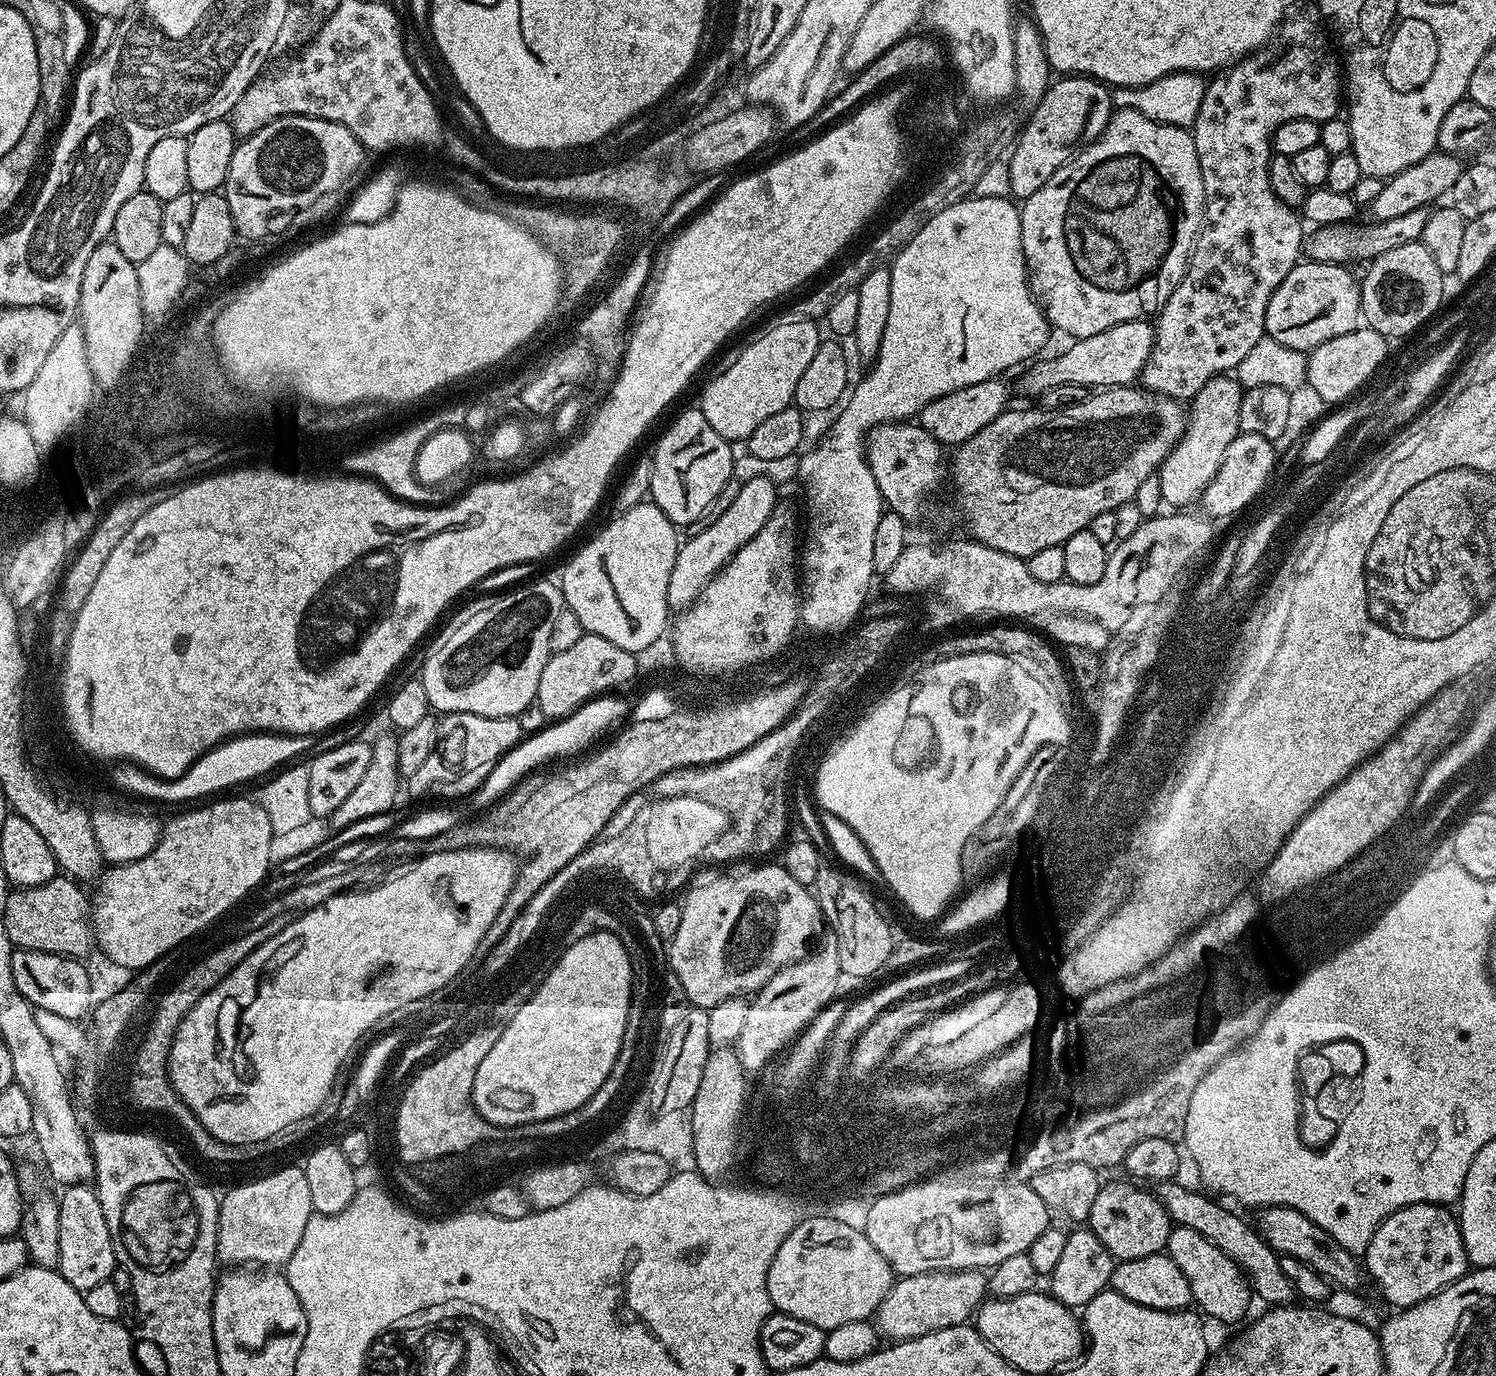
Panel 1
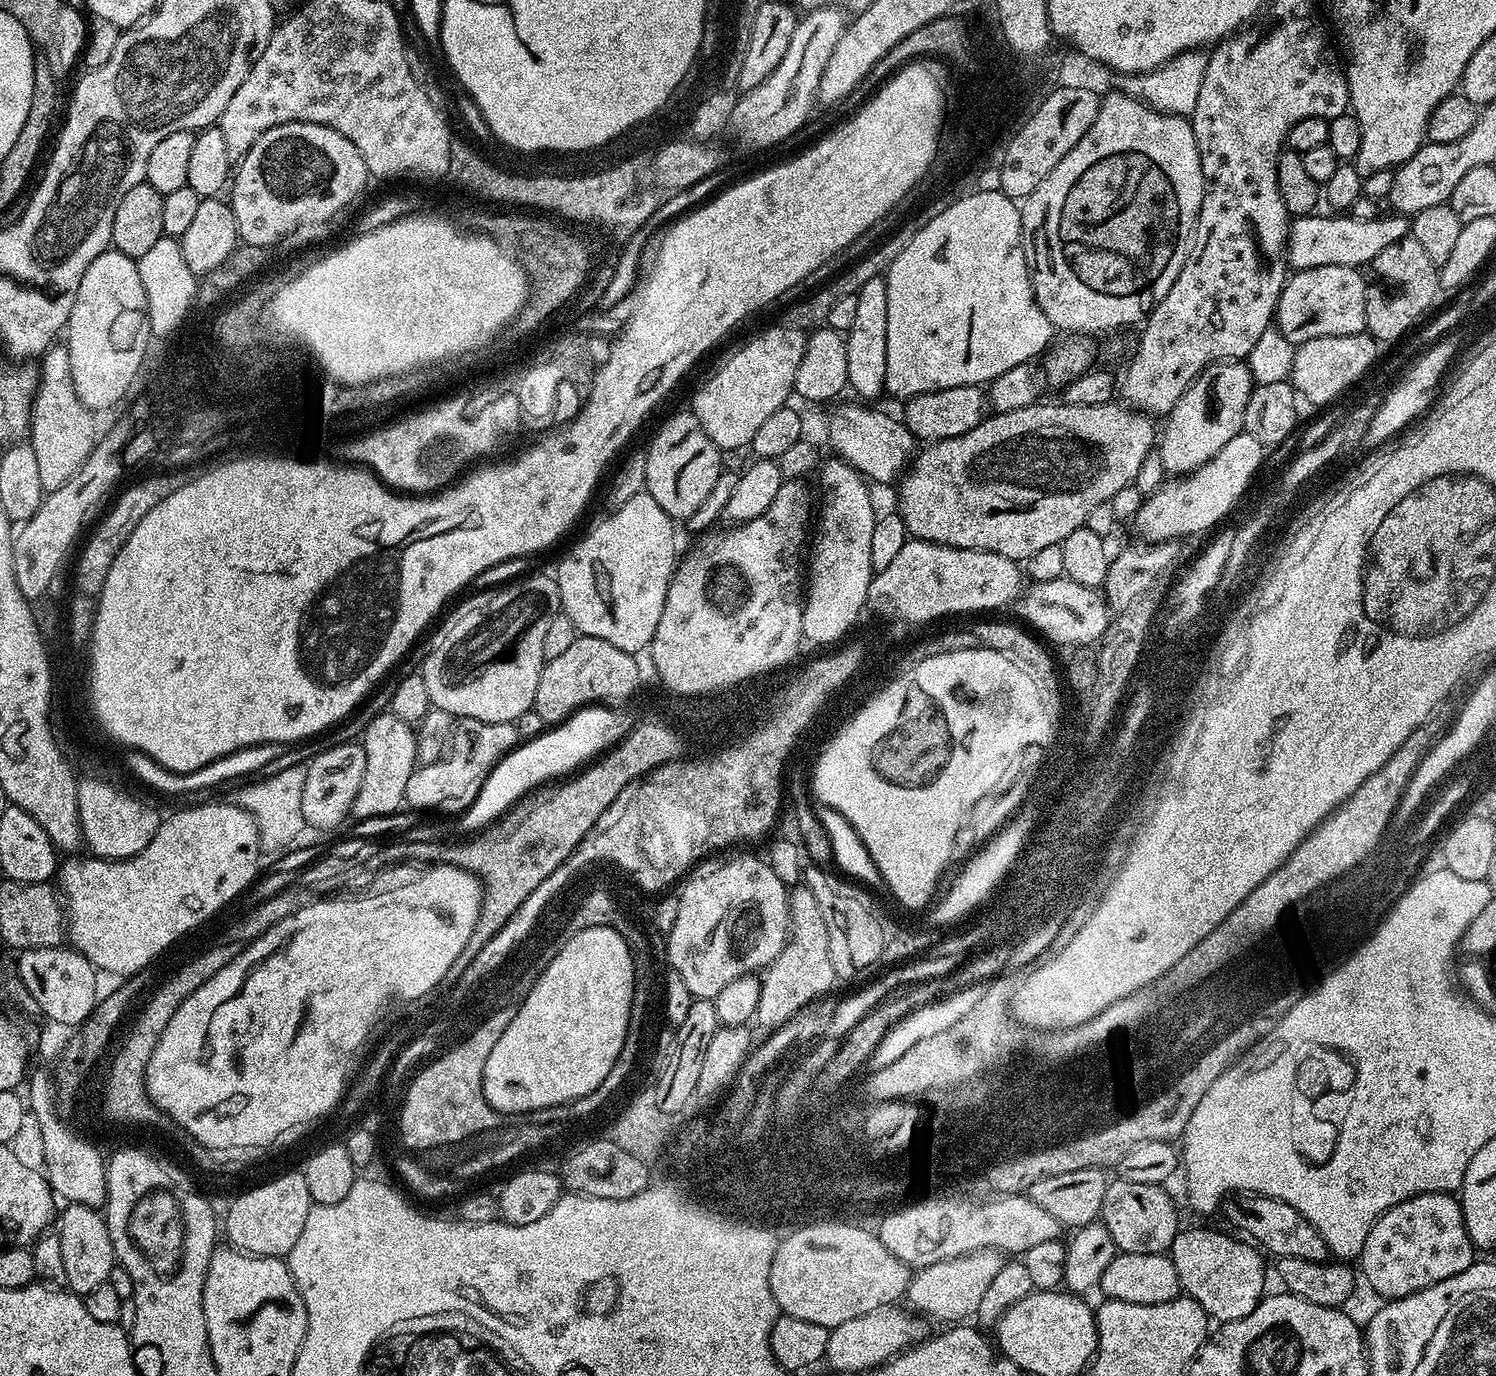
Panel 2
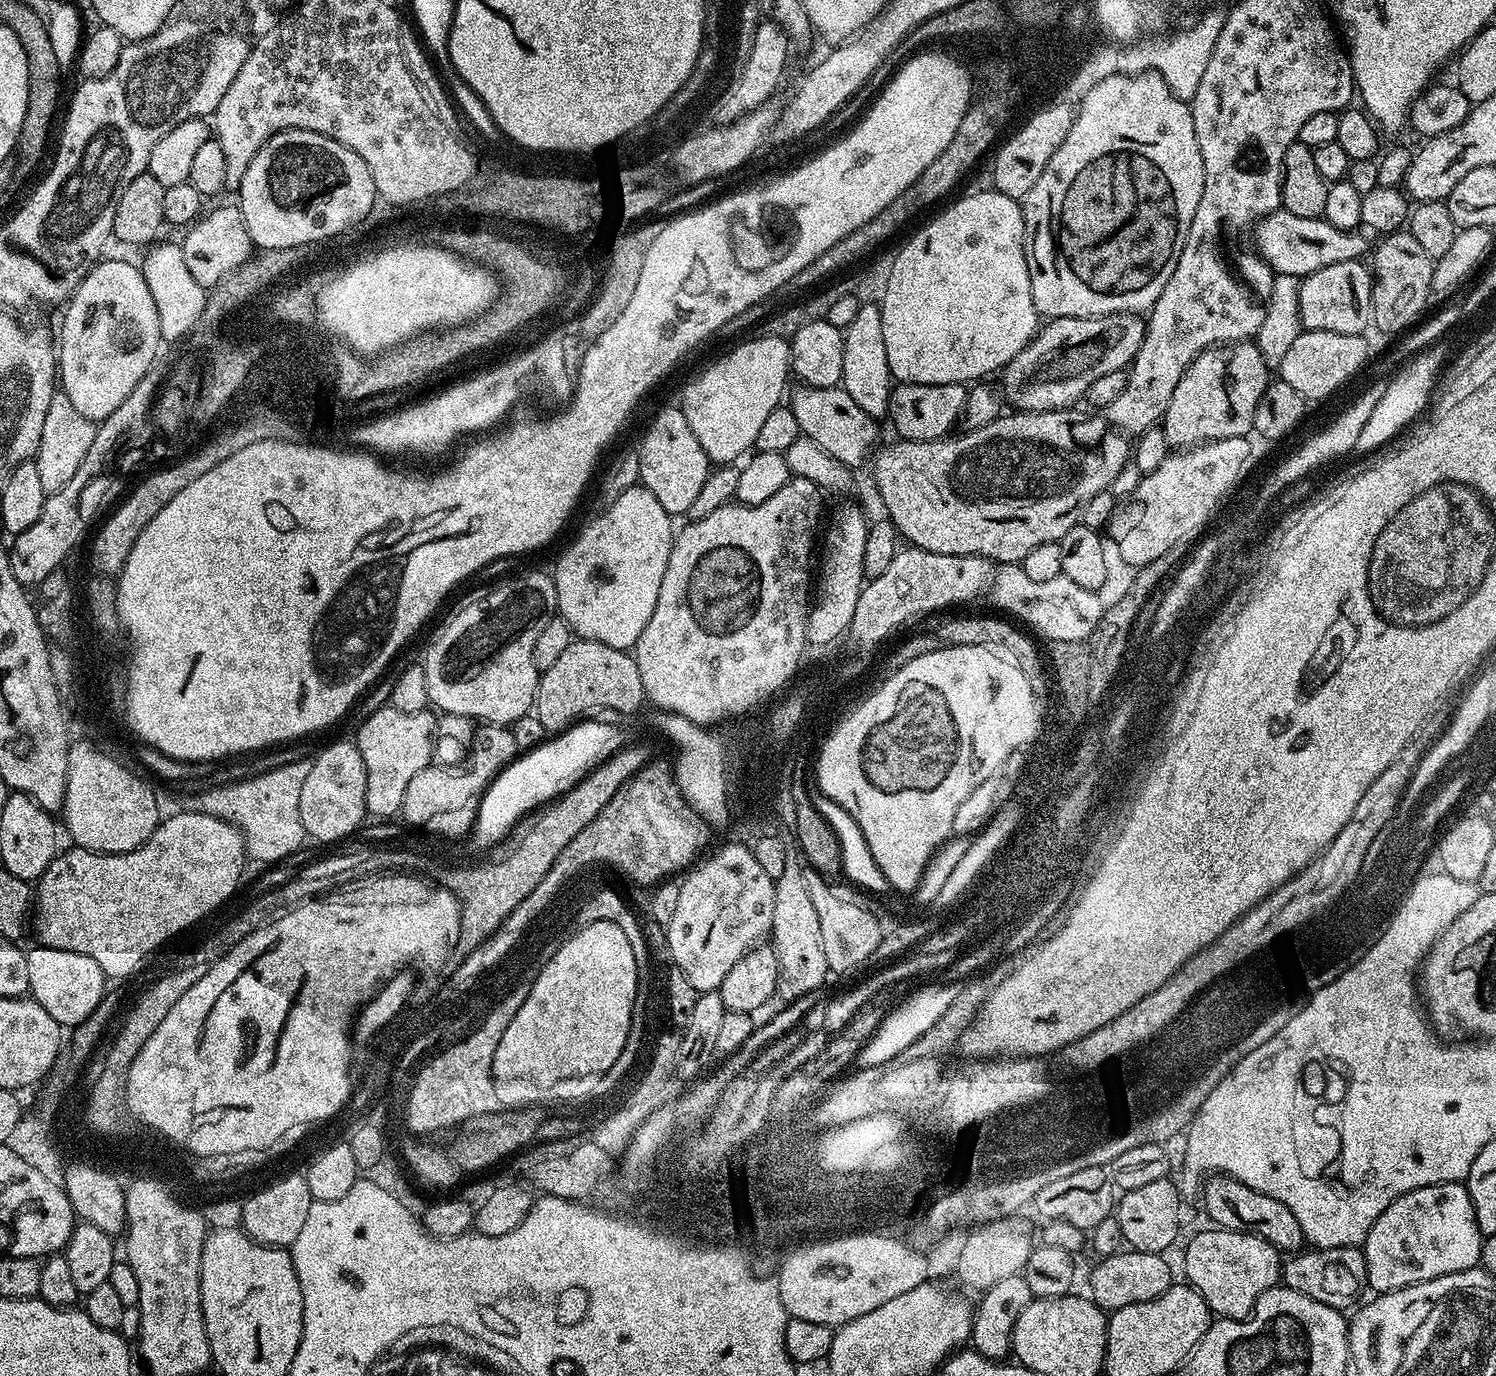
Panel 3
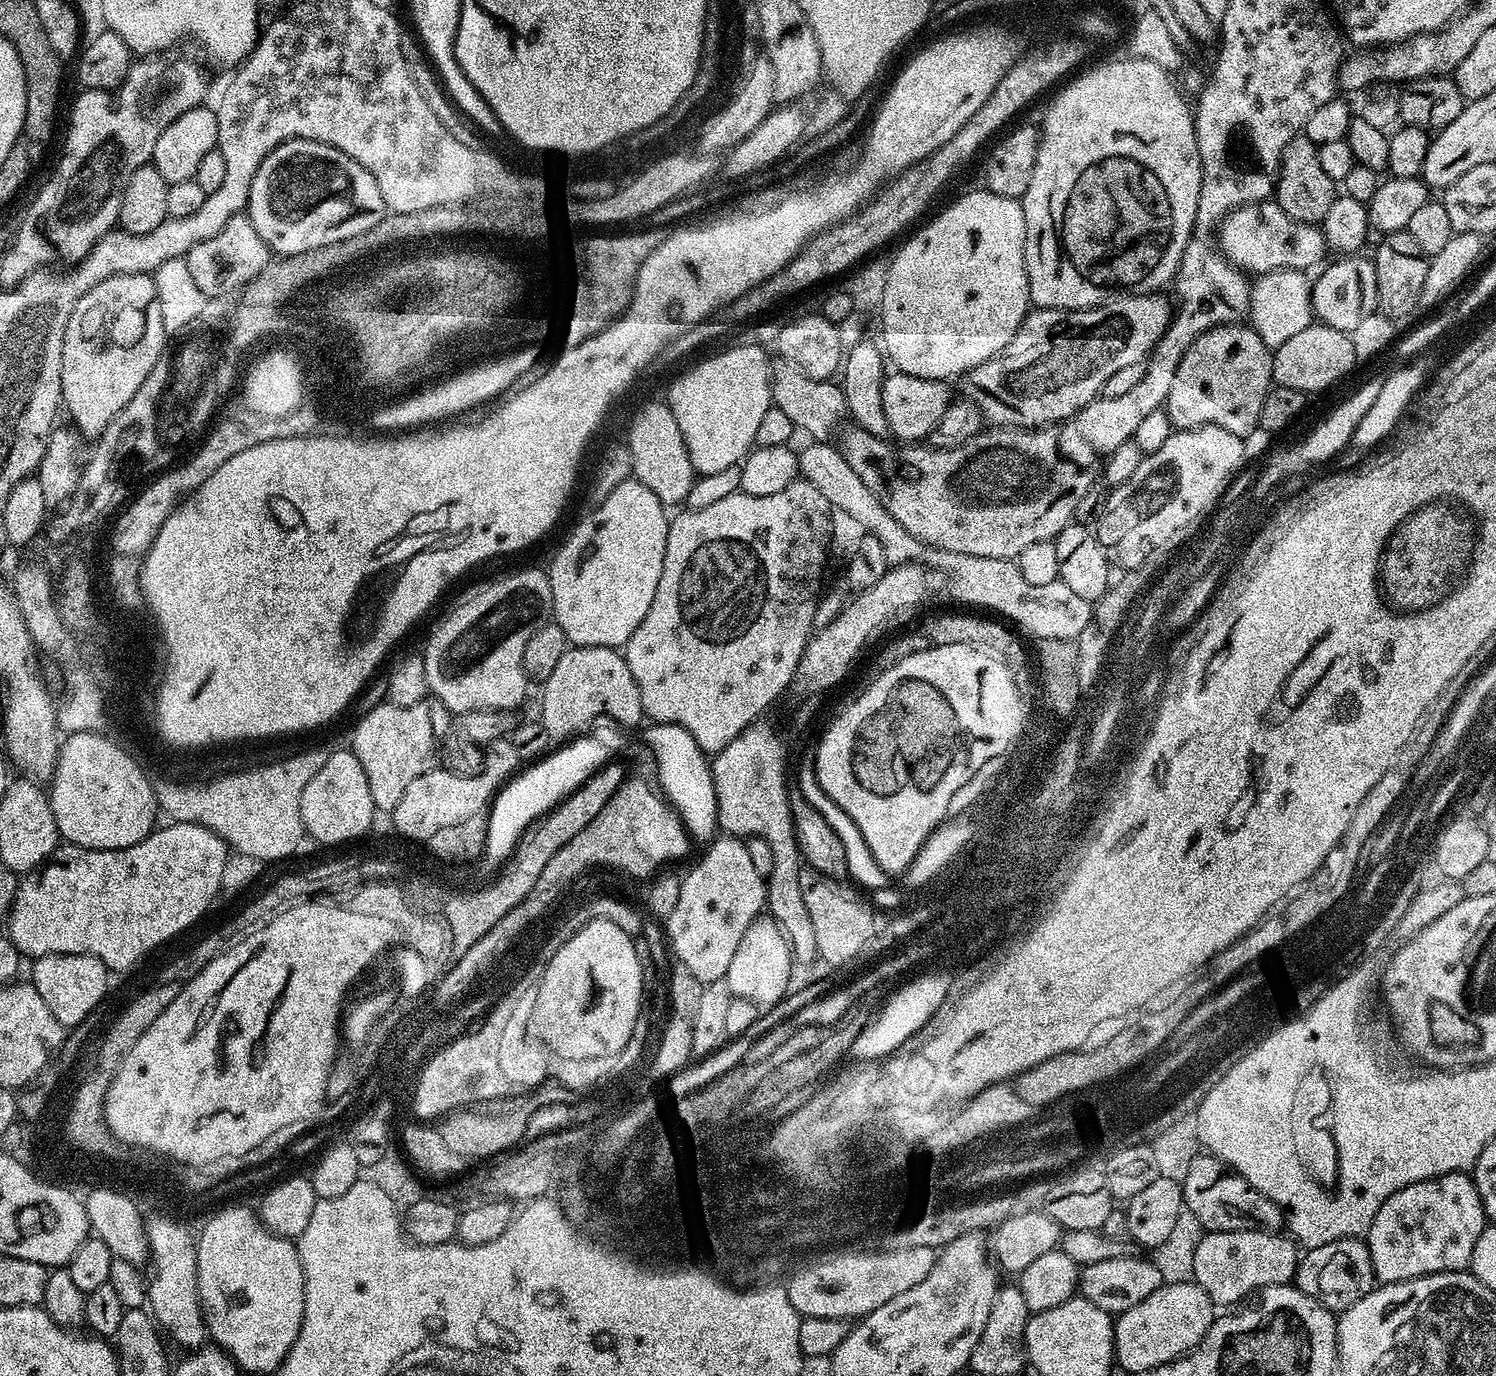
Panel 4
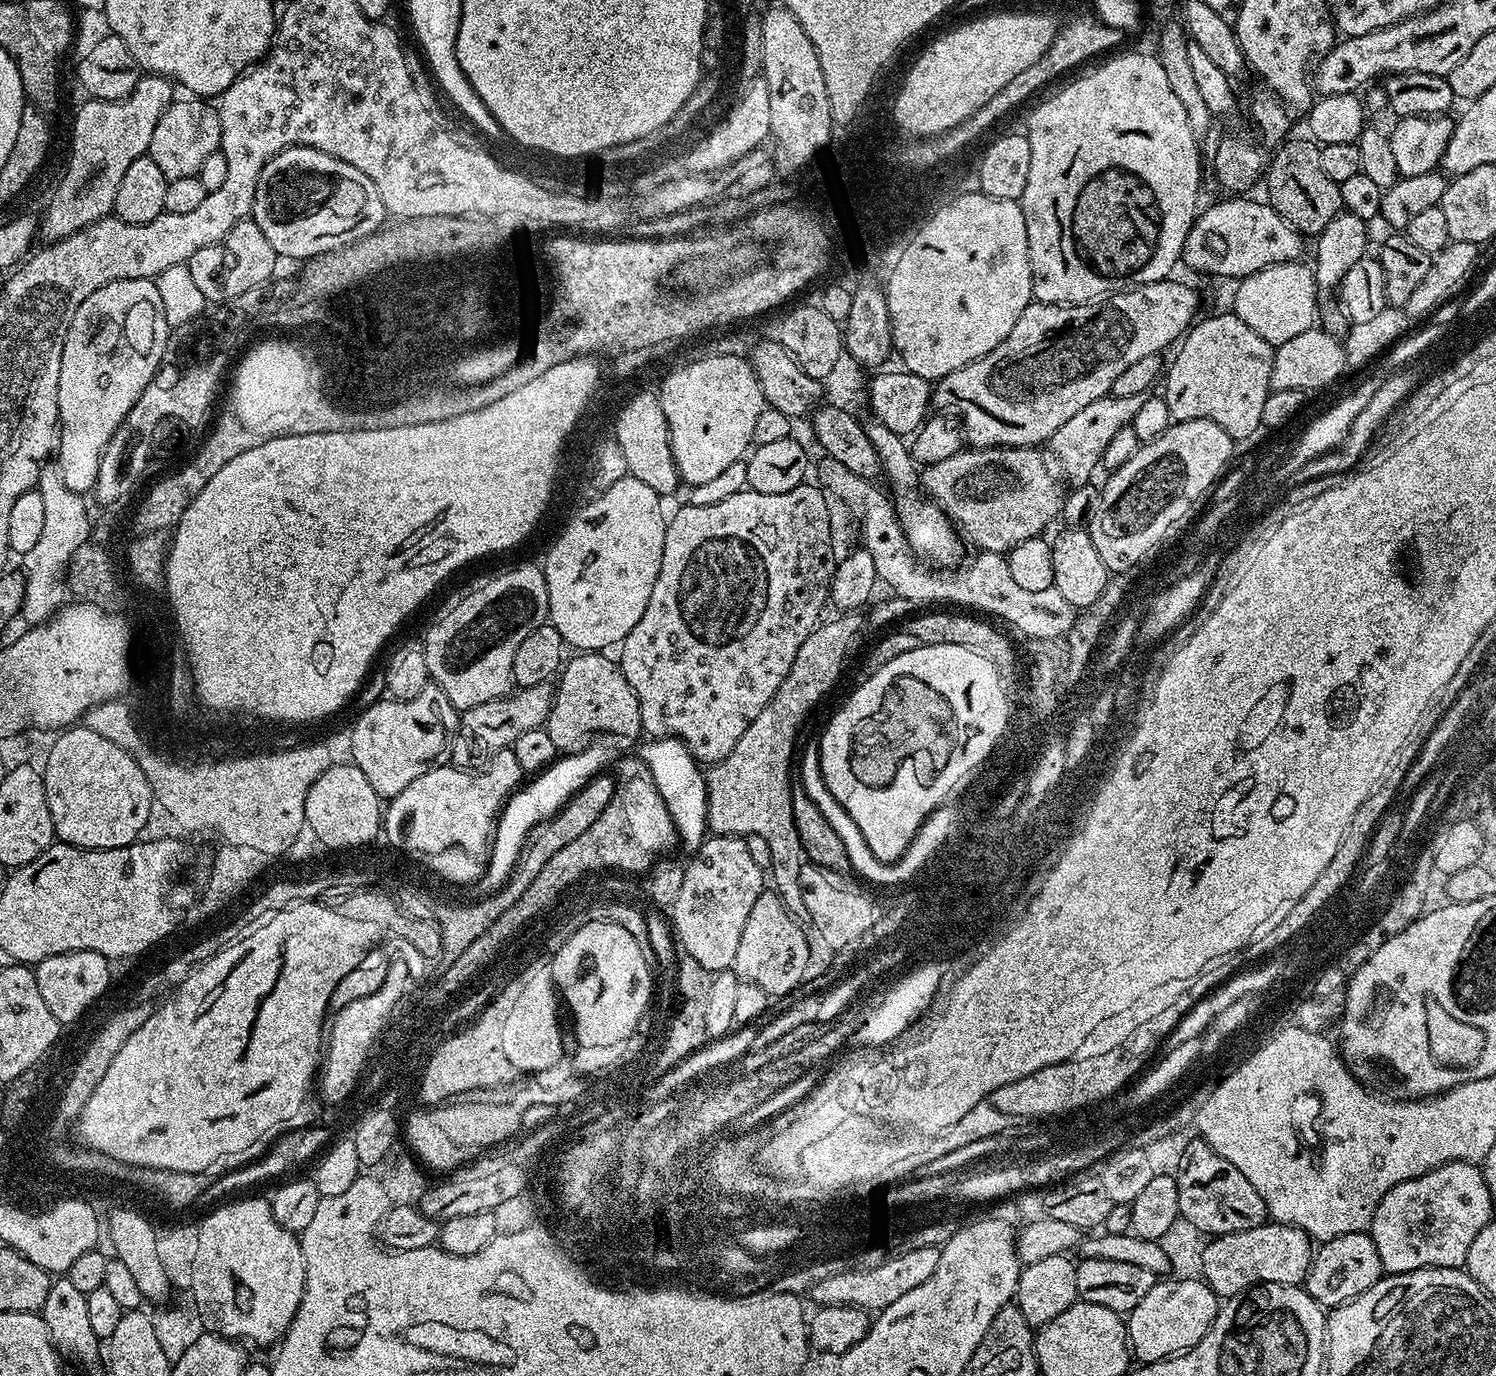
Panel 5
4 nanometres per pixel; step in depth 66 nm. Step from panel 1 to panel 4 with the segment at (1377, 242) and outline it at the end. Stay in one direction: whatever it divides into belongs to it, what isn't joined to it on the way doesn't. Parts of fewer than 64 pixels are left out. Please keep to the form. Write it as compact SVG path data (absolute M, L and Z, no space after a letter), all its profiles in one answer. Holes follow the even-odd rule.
M1274 202L1243 204L1225 216L1218 225L1218 243L1220 254L1248 274L1277 272L1283 268L1303 272L1325 263L1323 231L1315 224L1290 219Z

